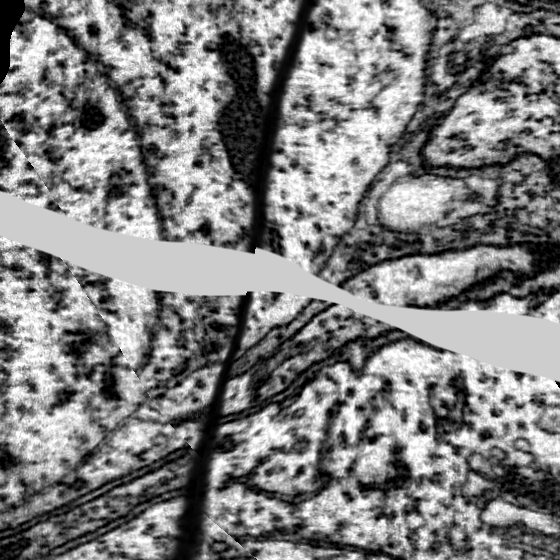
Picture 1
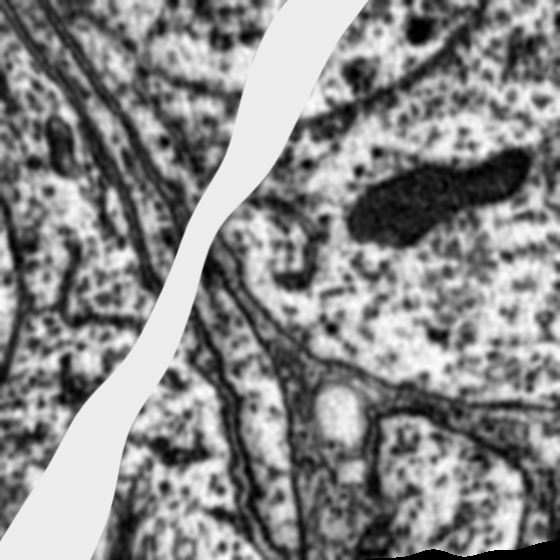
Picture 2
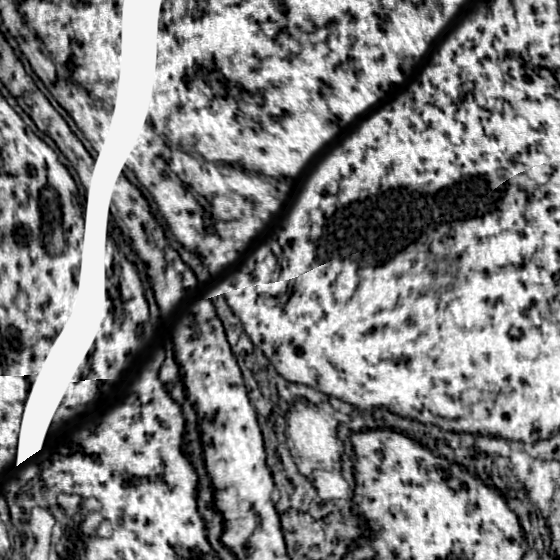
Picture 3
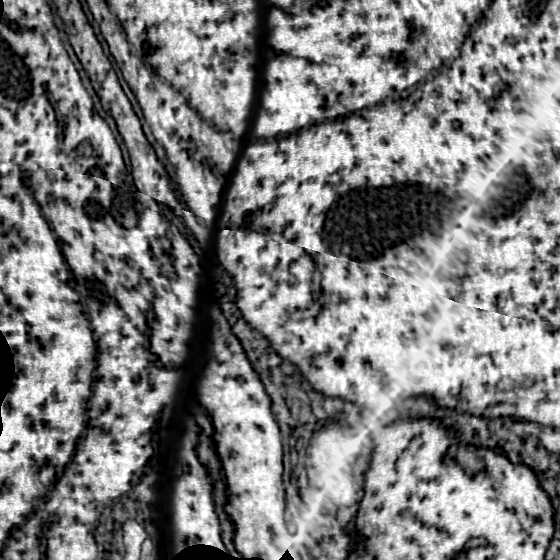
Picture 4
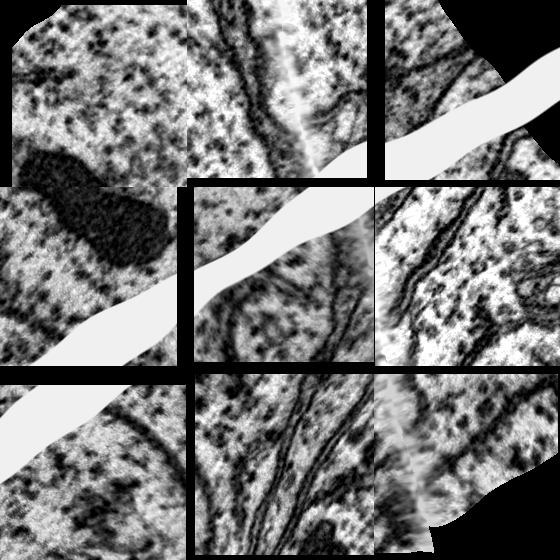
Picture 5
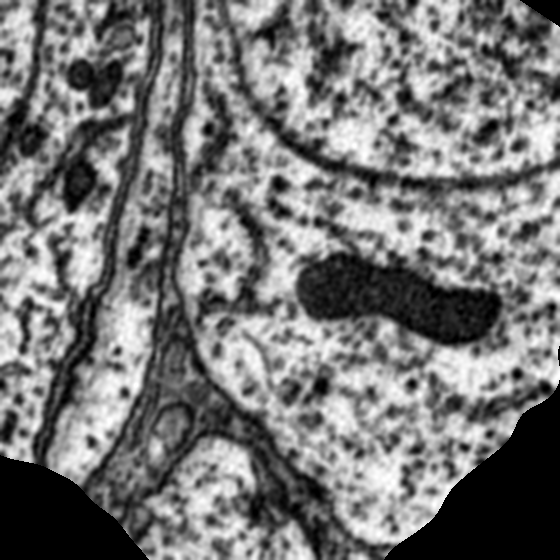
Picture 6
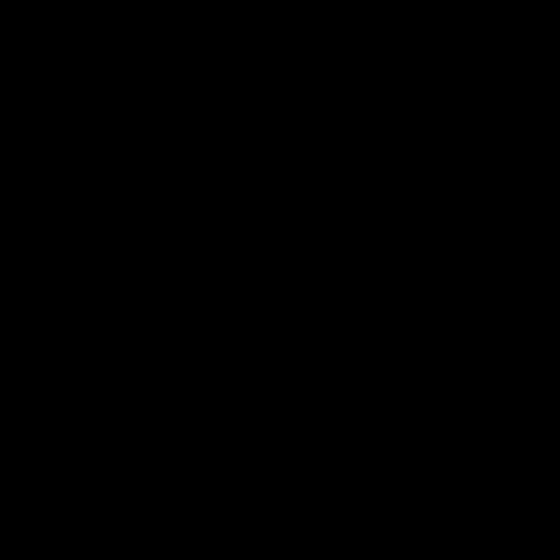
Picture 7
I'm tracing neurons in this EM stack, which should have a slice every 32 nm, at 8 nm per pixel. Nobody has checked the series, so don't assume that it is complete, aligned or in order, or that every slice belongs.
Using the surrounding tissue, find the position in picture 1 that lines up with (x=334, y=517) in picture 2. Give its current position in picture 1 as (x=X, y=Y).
(x=526, y=210)

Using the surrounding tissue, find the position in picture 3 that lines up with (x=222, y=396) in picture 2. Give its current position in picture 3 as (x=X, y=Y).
(x=188, y=415)

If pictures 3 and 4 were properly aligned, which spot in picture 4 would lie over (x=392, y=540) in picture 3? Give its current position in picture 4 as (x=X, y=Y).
(x=400, y=545)

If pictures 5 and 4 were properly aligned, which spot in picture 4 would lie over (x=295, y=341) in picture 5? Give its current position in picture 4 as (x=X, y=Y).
(x=263, y=287)

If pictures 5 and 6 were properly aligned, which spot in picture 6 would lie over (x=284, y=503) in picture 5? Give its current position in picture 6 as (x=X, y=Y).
(x=159, y=114)

